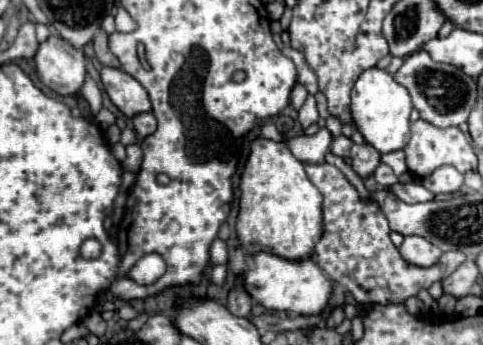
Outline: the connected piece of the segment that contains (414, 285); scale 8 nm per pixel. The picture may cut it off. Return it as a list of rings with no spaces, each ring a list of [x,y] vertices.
[[[306,164],[308,180],[320,190],[322,202],[322,236],[314,248],[316,264],[322,272],[334,282],[346,286],[358,302],[404,302],[410,296],[416,296],[420,288],[430,288],[434,282],[440,282],[456,270],[466,256],[460,250],[450,250],[440,256],[434,266],[420,268],[408,264],[398,248],[390,242],[390,226],[384,218],[380,204],[376,200],[366,200],[354,184],[332,164]]]

